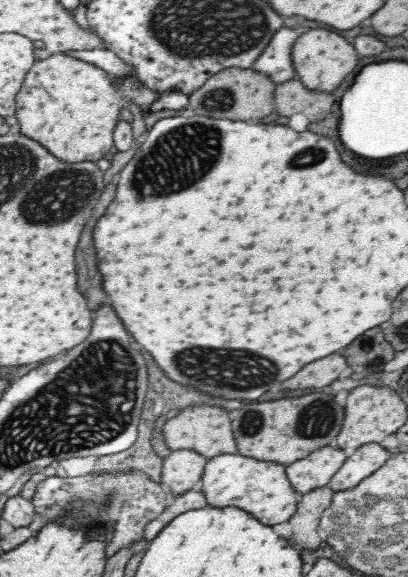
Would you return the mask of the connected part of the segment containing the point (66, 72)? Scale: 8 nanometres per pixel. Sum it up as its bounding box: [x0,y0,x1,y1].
[16,53,159,162]

